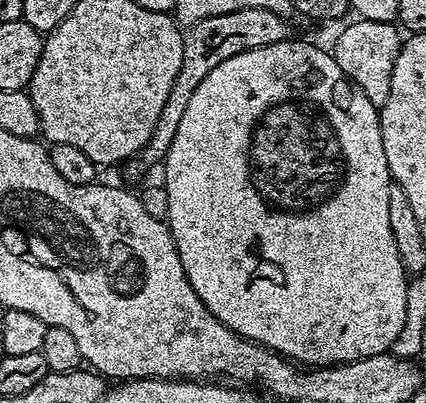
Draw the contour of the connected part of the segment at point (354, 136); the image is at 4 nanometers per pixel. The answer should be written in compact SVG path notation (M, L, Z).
M289 38L282 42L274 42L274 46L262 46L258 50L246 50L242 54L234 54L234 58L226 58L226 62L214 66L214 70L210 70L210 74L206 74L206 78L202 78L198 90L194 90L194 95L190 97L190 103L187 104L186 111L182 113L182 122L178 125L178 134L174 134L174 142L170 142L170 150L163 158L163 168L162 187L166 190L166 198L168 199L168 219L166 223L176 243L178 258L182 262L182 270L186 270L186 278L190 282L190 286L194 286L198 298L202 298L204 305L231 332L236 332L243 340L251 340L254 344L260 344L263 348L268 348L271 352L276 352L297 365L327 368L333 364L349 364L367 356L377 356L383 352L388 352L392 343L398 338L398 334L402 334L409 327L408 282L410 273L402 266L398 246L394 246L394 230L390 230L390 186L394 181L386 162L386 150L382 150L380 113L377 105L372 104L370 98L366 98L366 94L362 94L362 90L355 88L351 80L346 78L346 74L342 74L342 66L338 66L338 62L332 57L331 51L324 49L323 52L322 49L315 48L314 45L307 44L304 40Z

